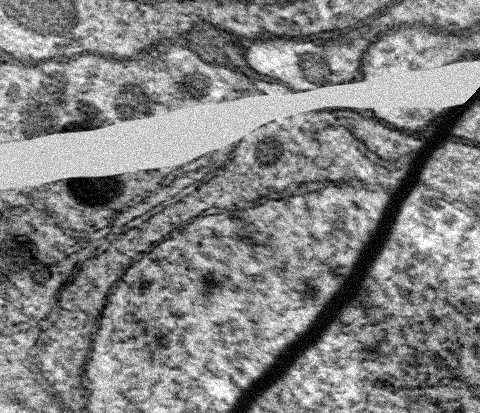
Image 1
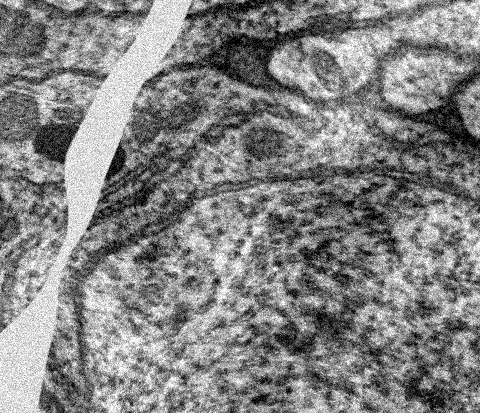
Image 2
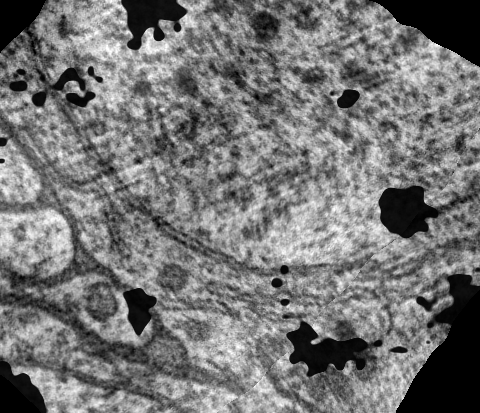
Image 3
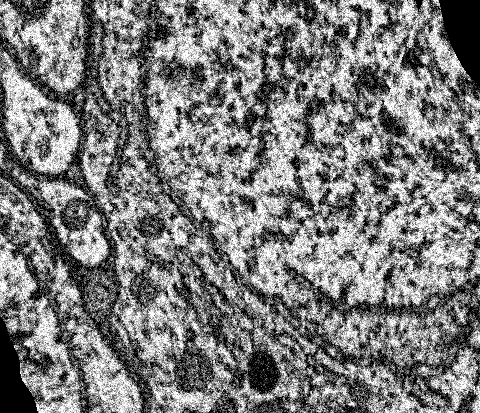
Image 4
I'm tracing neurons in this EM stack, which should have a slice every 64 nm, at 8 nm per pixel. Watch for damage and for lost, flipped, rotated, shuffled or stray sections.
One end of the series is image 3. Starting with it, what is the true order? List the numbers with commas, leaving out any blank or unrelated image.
3, 4, 1, 2

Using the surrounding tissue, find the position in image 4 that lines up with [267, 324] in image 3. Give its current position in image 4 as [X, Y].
[210, 341]

